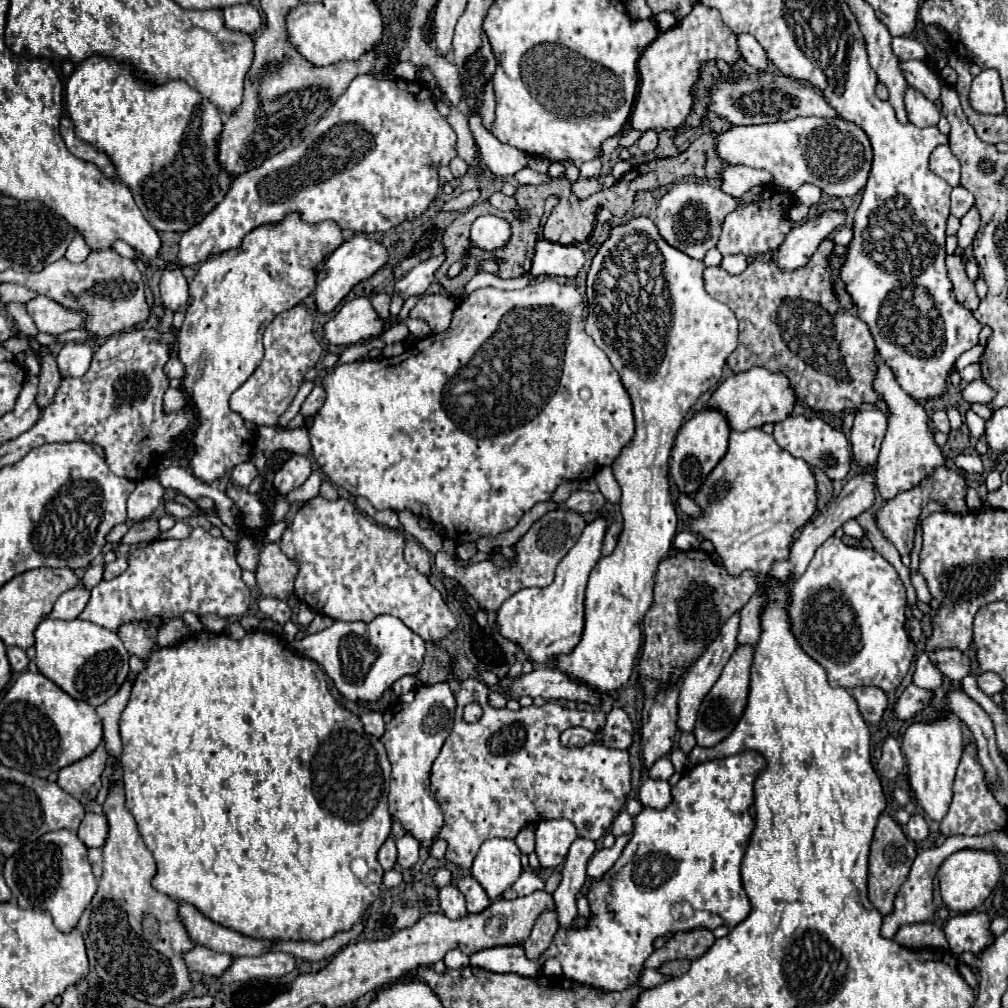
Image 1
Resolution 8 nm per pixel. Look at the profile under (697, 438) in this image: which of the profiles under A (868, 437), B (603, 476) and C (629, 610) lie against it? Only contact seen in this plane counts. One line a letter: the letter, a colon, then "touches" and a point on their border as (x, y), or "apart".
A: apart
B: apart
C: touches (670, 451)

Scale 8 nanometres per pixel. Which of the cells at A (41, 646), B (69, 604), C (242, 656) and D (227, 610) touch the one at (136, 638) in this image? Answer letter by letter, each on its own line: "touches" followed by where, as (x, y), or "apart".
A: touches (123, 643)
B: apart
C: touches (152, 652)
D: touches (139, 621)

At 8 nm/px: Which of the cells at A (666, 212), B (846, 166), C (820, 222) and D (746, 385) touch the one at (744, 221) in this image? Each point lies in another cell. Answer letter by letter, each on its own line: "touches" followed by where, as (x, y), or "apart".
A: touches (731, 212)
B: touches (785, 191)
C: touches (784, 238)
D: apart

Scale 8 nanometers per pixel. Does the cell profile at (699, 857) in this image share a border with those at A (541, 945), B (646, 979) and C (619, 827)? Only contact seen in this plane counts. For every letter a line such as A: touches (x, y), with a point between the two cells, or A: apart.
A: touches (543, 951)
B: touches (639, 976)
C: touches (633, 825)

